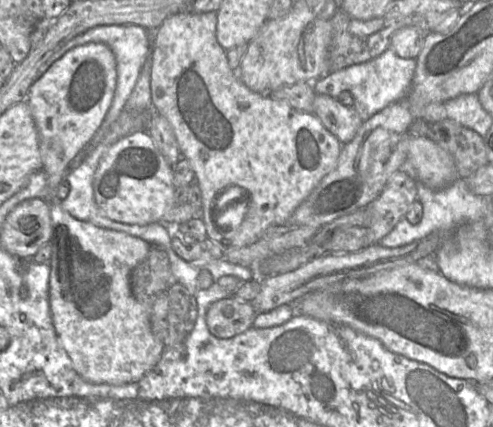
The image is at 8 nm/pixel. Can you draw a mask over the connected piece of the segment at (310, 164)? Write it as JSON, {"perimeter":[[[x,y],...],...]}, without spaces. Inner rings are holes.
{"perimeter":[[[182,10],[178,13],[168,16],[163,23],[155,30],[152,38],[151,51],[151,98],[153,113],[165,117],[170,123],[182,157],[186,158],[193,168],[196,181],[202,193],[202,220],[205,224],[207,237],[216,242],[223,248],[243,247],[254,243],[270,227],[283,225],[290,222],[290,219],[297,207],[310,195],[312,190],[319,182],[329,174],[336,166],[340,156],[342,144],[336,136],[328,131],[321,120],[313,113],[307,113],[297,110],[282,100],[275,100],[268,94],[260,94],[251,91],[239,78],[238,72],[233,71],[227,59],[226,50],[218,43],[216,37],[217,14],[216,12],[195,13],[189,10]],[[228,187],[237,187],[240,191],[240,198],[232,200],[221,212],[239,202],[247,203],[247,214],[242,223],[233,230],[225,231],[214,223],[213,205],[216,197]]]}

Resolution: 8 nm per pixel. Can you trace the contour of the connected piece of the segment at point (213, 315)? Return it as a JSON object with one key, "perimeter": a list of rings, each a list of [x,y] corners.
{"perimeter":[[[229,297],[209,306],[206,323],[212,335],[228,339],[250,329],[256,316],[257,311],[250,302]]]}

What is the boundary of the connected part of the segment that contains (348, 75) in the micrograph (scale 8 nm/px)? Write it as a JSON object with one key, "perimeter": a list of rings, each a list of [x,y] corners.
{"perimeter":[[[387,48],[379,56],[359,64],[354,64],[331,72],[313,82],[314,91],[338,98],[342,91],[349,91],[355,101],[355,110],[364,120],[372,117],[390,104],[407,97],[416,69],[416,59],[401,58],[392,48]]]}

